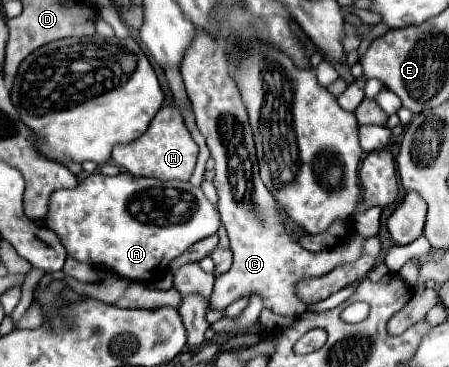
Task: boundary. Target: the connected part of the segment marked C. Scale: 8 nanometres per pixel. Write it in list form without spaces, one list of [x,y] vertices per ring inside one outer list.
[[[205,30],[195,32],[191,46],[187,48],[181,64],[187,96],[193,104],[197,126],[207,140],[211,158],[215,160],[215,188],[219,196],[219,214],[227,230],[233,264],[215,282],[211,294],[211,306],[225,310],[235,300],[257,294],[263,306],[281,316],[301,316],[307,304],[297,296],[297,284],[307,278],[319,278],[331,272],[335,266],[357,260],[363,252],[367,238],[355,234],[349,236],[343,246],[309,252],[305,250],[285,226],[285,216],[273,196],[267,192],[259,178],[259,166],[255,158],[255,144],[249,126],[247,108],[241,100],[239,88],[229,74],[229,62],[225,58],[223,44],[213,40]]]

